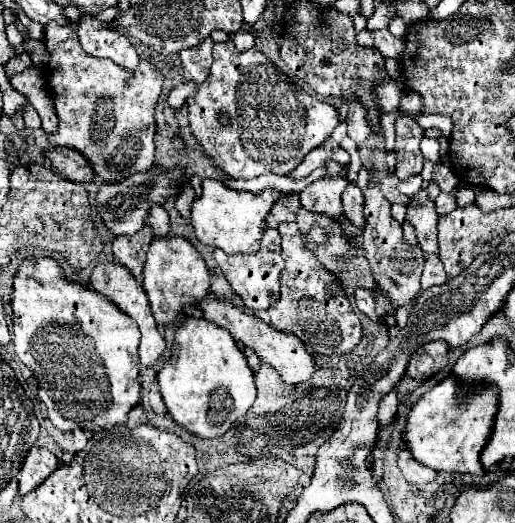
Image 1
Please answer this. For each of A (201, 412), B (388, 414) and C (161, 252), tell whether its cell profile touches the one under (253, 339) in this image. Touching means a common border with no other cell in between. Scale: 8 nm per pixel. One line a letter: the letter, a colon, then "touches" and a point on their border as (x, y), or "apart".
A: touches (227, 331)
B: apart
C: touches (202, 300)

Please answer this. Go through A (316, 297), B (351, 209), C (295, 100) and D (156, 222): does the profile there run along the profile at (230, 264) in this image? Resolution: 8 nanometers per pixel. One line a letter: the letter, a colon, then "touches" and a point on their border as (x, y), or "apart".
A: touches (282, 271)
B: apart
C: apart
D: apart

